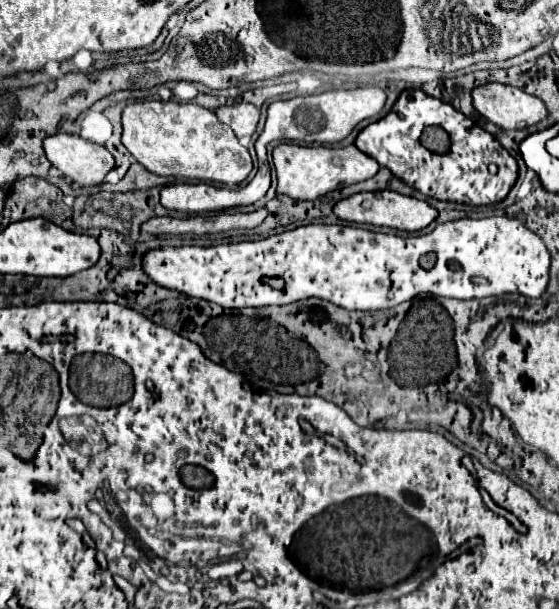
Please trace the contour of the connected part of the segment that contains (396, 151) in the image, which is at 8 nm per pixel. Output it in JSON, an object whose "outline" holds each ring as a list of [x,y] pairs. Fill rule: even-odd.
{"outline":[[[405,89],[389,115],[367,125],[355,141],[357,147],[373,157],[381,167],[387,167],[413,189],[439,201],[457,201],[467,205],[499,203],[517,181],[517,161],[491,133],[479,127],[473,119],[455,111],[449,103],[425,95],[421,89]],[[427,125],[441,125],[443,129]],[[423,127],[421,143],[429,151],[419,143],[419,129]]]}

